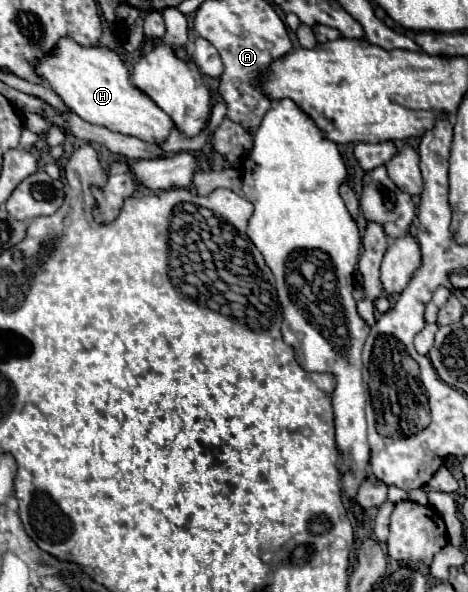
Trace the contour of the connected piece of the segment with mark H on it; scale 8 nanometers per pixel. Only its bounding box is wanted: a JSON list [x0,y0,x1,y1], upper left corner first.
[36,38,174,144]

